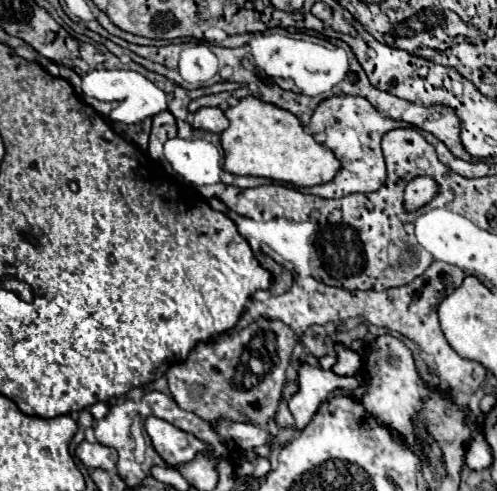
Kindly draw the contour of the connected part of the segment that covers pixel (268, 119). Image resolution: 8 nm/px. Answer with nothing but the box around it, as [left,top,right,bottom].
[220,97,340,187]

